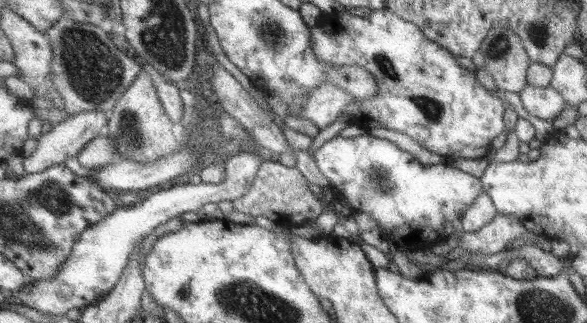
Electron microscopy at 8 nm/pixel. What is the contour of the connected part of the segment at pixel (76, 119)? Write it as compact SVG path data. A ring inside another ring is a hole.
M83 112L83 114L73 114L67 120L55 124L47 134L41 134L37 138L37 150L31 152L31 156L27 156L23 160L23 172L27 174L39 174L43 170L47 170L49 166L55 164L65 164L69 158L75 158L85 146L87 142L91 142L93 138L107 134L107 114L105 112Z

